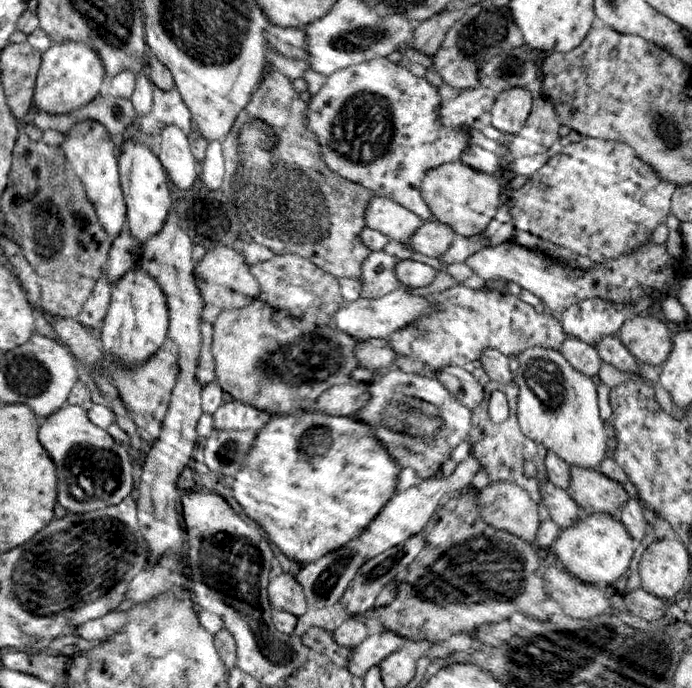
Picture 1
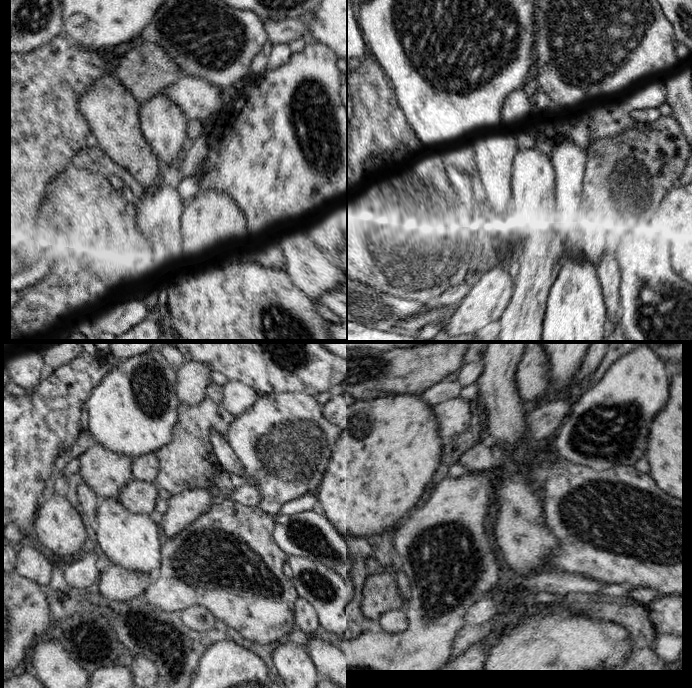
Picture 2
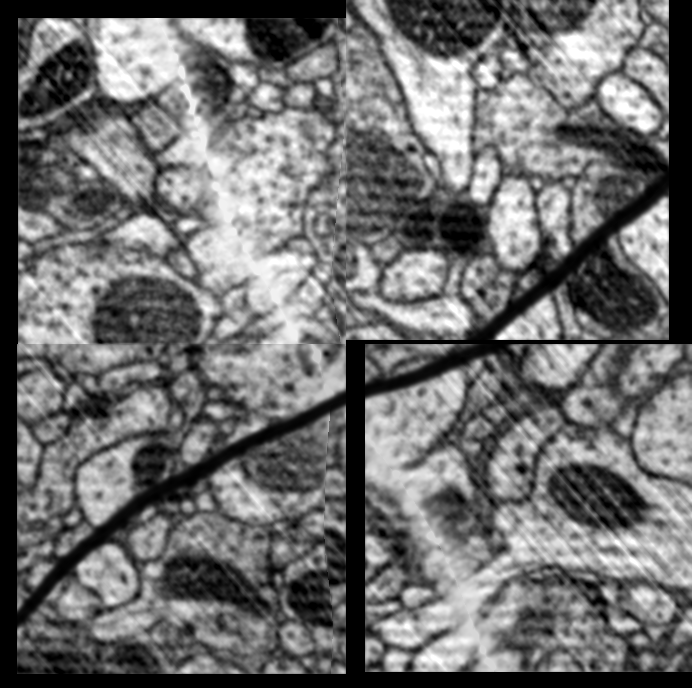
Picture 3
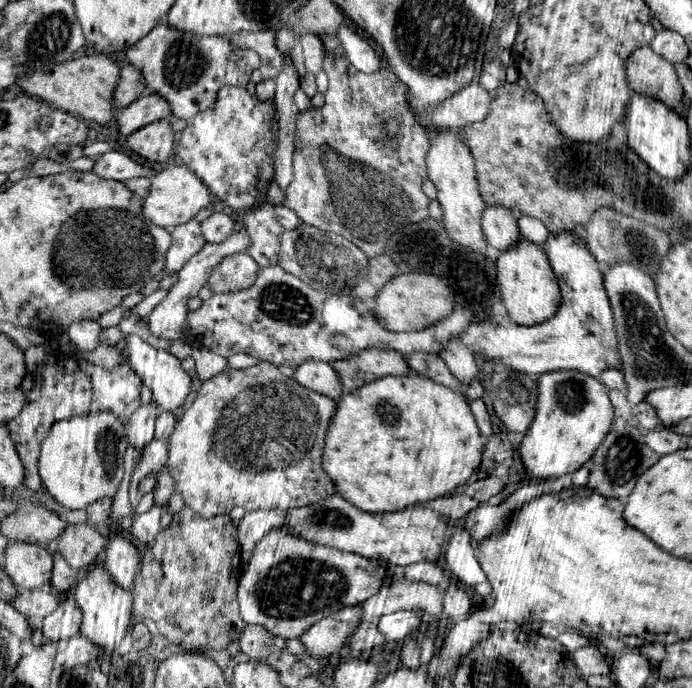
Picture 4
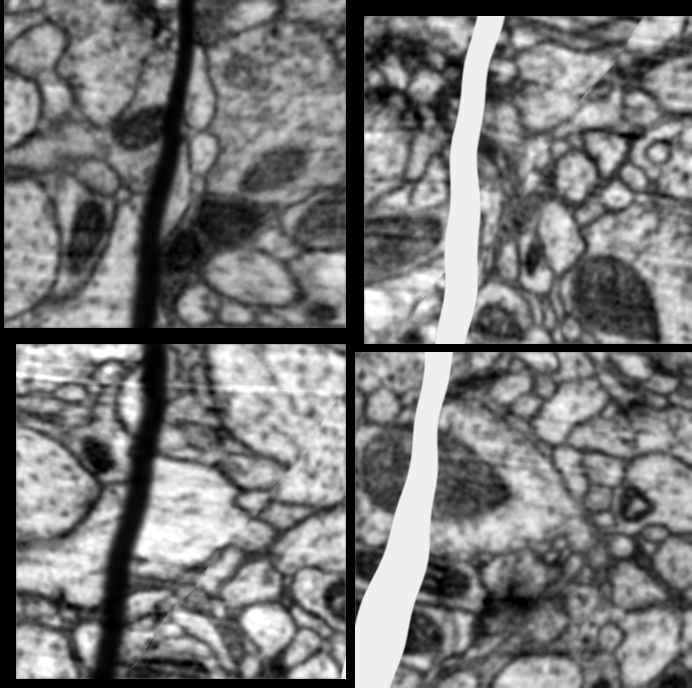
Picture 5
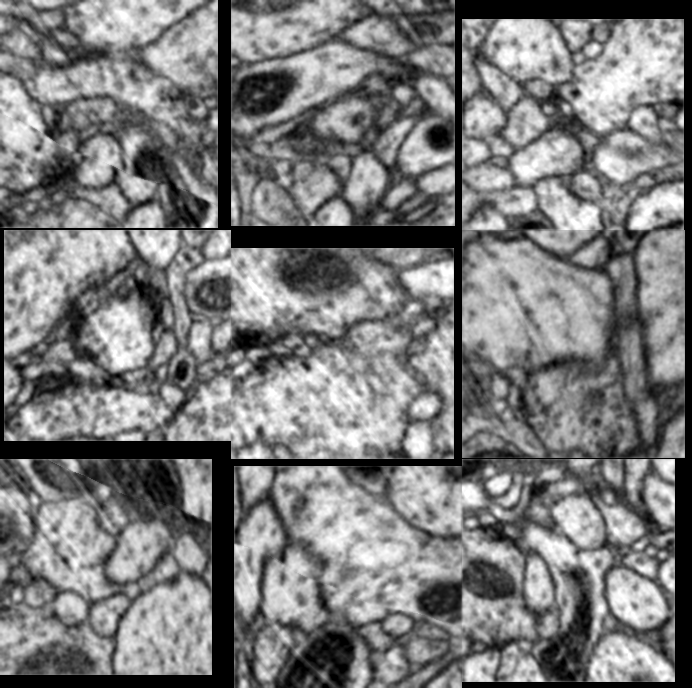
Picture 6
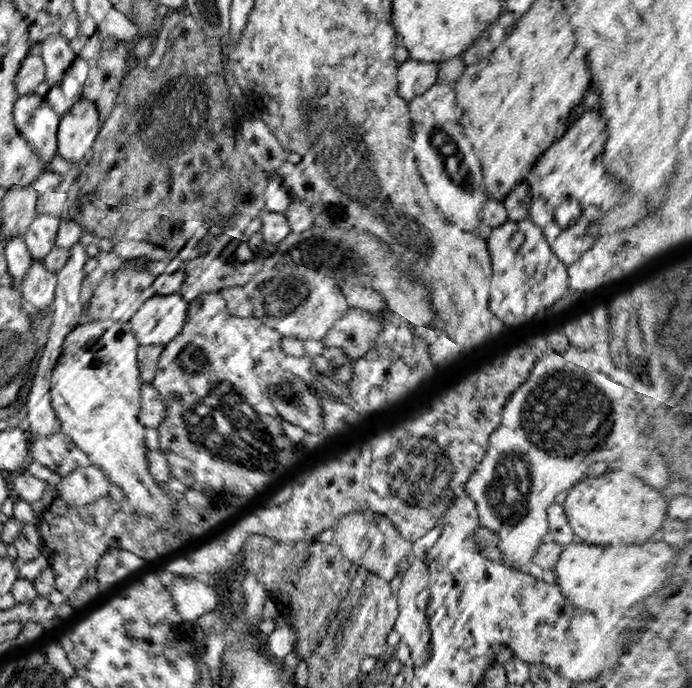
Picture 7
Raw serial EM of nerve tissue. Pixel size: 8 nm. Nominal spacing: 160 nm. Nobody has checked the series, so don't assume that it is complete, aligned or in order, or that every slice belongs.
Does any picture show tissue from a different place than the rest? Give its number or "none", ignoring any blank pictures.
7

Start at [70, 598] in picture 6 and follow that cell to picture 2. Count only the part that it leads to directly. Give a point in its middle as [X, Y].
[340, 411]

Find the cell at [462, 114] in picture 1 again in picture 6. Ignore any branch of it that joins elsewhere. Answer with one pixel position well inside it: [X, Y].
[99, 168]

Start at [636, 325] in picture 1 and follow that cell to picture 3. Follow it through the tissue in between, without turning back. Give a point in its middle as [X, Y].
[40, 394]

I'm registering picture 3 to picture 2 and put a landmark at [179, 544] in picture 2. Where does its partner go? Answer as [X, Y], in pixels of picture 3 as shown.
[164, 560]

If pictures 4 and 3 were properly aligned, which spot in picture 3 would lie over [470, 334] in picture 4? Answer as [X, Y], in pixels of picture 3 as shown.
[443, 304]

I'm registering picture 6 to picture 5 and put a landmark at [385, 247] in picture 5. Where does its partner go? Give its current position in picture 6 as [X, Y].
[93, 489]

